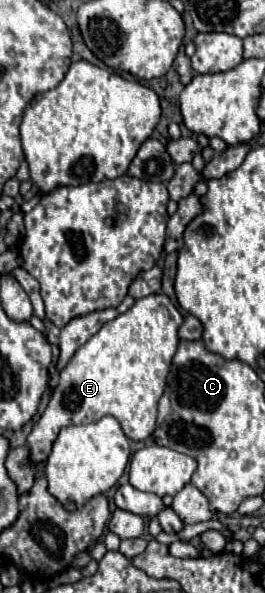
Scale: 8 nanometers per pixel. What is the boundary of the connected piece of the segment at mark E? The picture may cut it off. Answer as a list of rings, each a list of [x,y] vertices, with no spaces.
[[[154,293],[136,299],[126,313],[104,323],[60,373],[60,383],[52,391],[46,411],[26,439],[30,461],[38,465],[48,457],[52,439],[60,427],[94,423],[104,415],[116,417],[128,439],[148,439],[156,429],[156,407],[166,387],[166,375],[178,347],[178,327],[182,321],[184,317],[172,301],[164,293]]]

